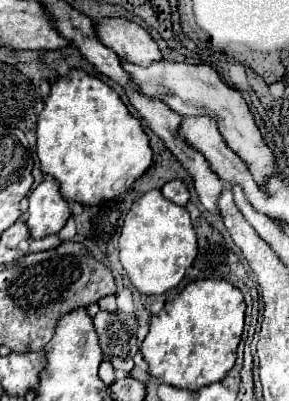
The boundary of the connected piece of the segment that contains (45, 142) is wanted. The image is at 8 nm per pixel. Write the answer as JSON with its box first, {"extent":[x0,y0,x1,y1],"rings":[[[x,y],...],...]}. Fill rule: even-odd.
{"extent":[36,70,152,204],"rings":[[[70,70],[52,84],[36,122],[36,134],[42,172],[60,182],[66,200],[82,204],[112,200],[128,190],[152,164],[152,150],[140,120],[128,112],[108,84],[84,70]]]}

